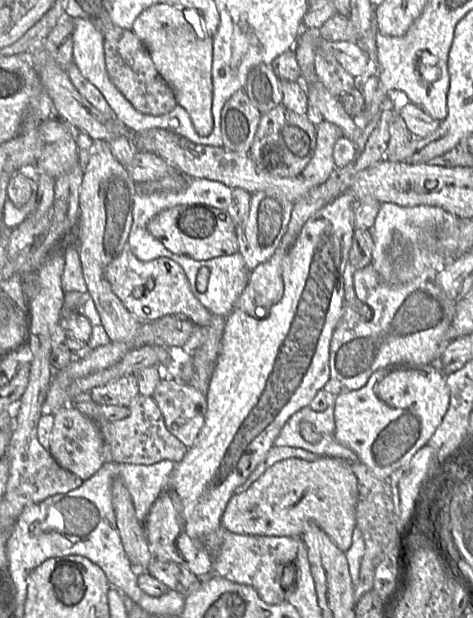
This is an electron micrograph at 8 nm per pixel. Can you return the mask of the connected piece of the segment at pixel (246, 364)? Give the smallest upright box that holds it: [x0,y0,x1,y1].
[144,191,357,577]

